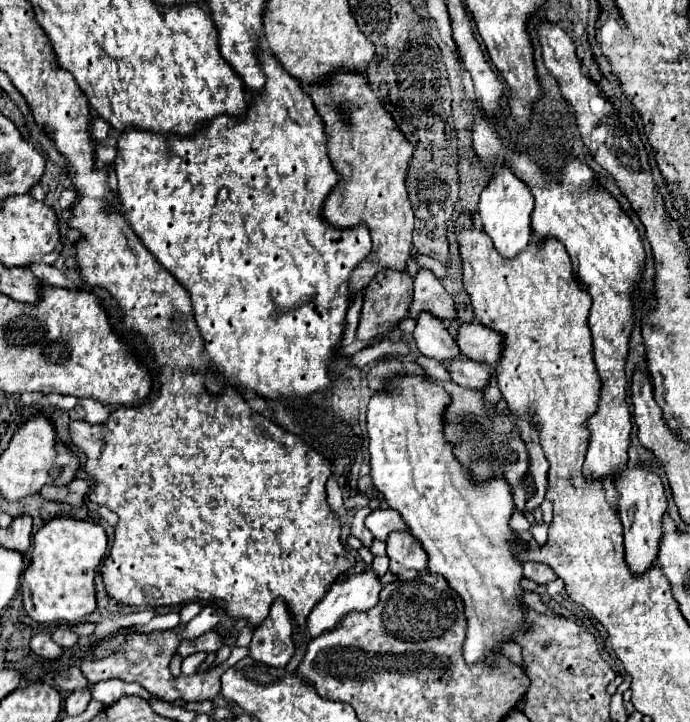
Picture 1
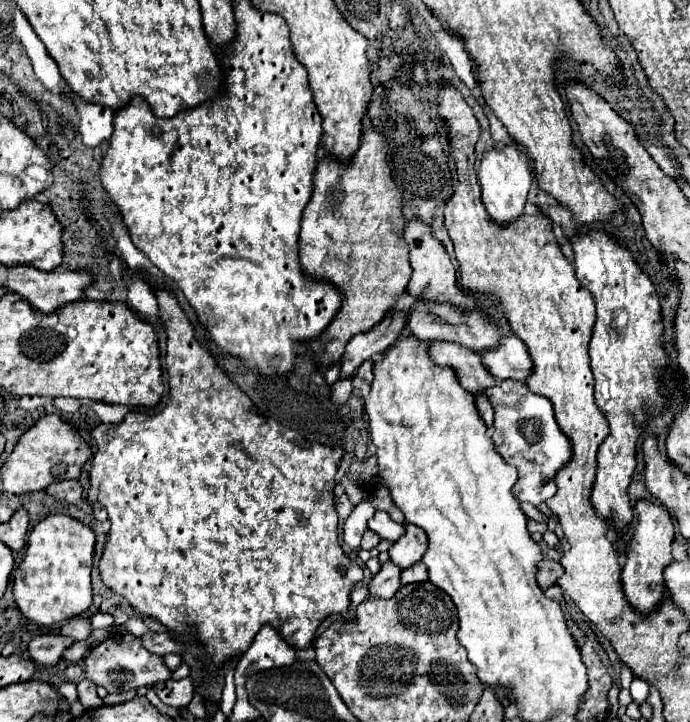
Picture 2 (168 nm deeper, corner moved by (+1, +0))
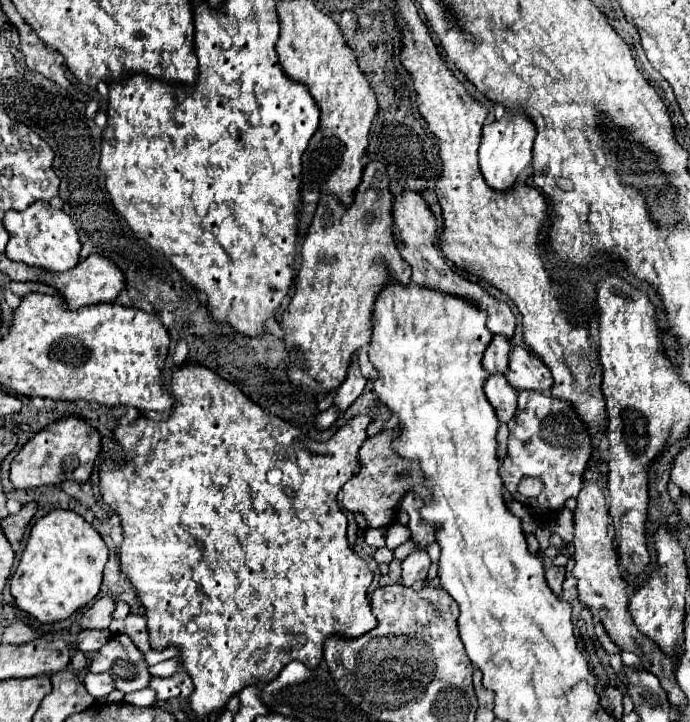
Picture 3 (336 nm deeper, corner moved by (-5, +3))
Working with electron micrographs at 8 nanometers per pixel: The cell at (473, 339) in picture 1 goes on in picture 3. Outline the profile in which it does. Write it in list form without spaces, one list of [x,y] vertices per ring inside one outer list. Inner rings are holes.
[[[513,346],[509,354],[509,368],[505,374],[507,382],[519,390],[547,392],[553,386],[551,370],[523,346]]]

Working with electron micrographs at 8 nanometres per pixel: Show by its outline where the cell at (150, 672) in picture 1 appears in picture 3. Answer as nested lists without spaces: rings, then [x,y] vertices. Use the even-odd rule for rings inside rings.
[[[115,634],[109,638],[109,642],[95,652],[89,670],[111,674],[115,688],[123,694],[147,688],[153,678],[149,664],[127,634]]]

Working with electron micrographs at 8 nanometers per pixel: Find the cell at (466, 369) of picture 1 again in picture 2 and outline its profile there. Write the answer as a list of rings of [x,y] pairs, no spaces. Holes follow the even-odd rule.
[[[499,381],[493,389],[487,391],[489,401],[495,411],[495,431],[493,441],[499,449],[501,457],[515,465],[519,471],[519,479],[513,485],[513,495],[523,503],[539,505],[555,495],[555,475],[571,461],[573,449],[567,435],[559,429],[553,413],[553,405],[547,397],[541,397],[527,389],[523,383],[515,381]],[[547,481],[547,483],[541,483]]]

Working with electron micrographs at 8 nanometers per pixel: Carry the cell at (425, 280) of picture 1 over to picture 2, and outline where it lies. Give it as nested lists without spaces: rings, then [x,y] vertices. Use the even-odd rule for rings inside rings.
[[[415,301],[413,309],[411,309],[411,317],[407,323],[407,331],[415,333],[419,339],[427,341],[427,339],[439,339],[439,341],[451,341],[451,343],[459,343],[467,349],[471,349],[473,353],[483,353],[489,349],[499,347],[501,343],[501,335],[499,335],[499,327],[495,323],[491,323],[487,317],[481,317],[479,313],[463,313],[457,307],[451,305],[439,305],[439,303],[429,303],[429,301]]]

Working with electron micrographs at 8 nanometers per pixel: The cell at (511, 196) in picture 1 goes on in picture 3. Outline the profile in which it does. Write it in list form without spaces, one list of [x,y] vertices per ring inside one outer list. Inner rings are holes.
[[[505,112],[503,118],[487,124],[483,128],[483,138],[479,146],[479,166],[485,182],[499,192],[513,190],[521,172],[529,168],[533,162],[533,140],[535,140],[535,126],[525,114]]]

